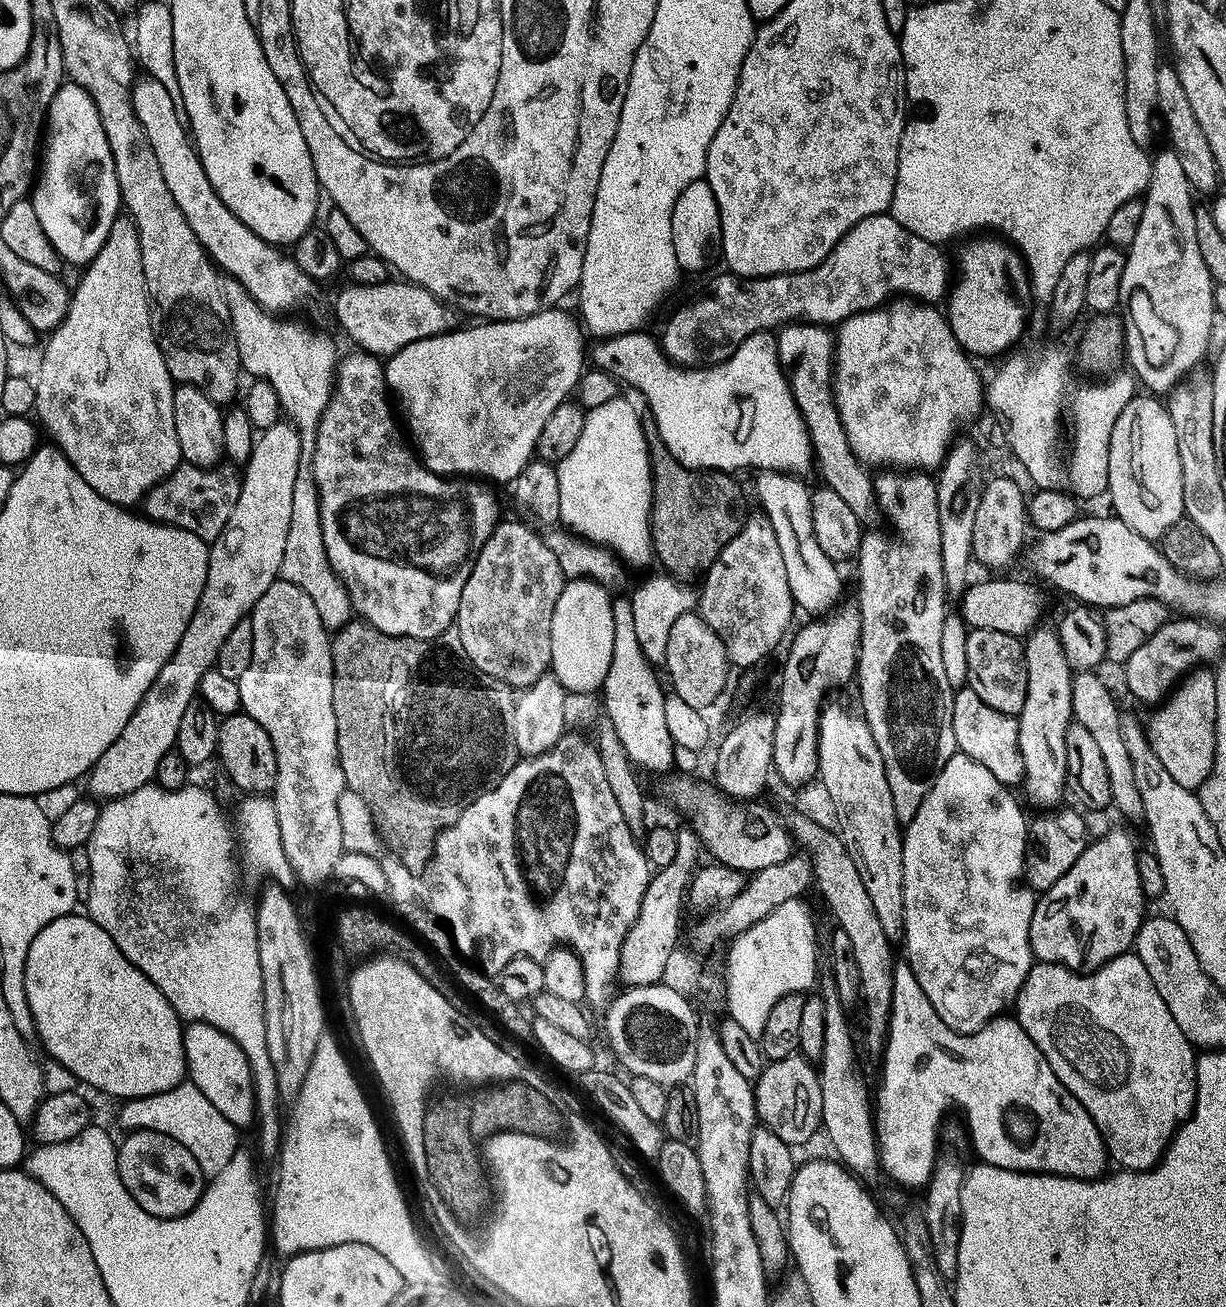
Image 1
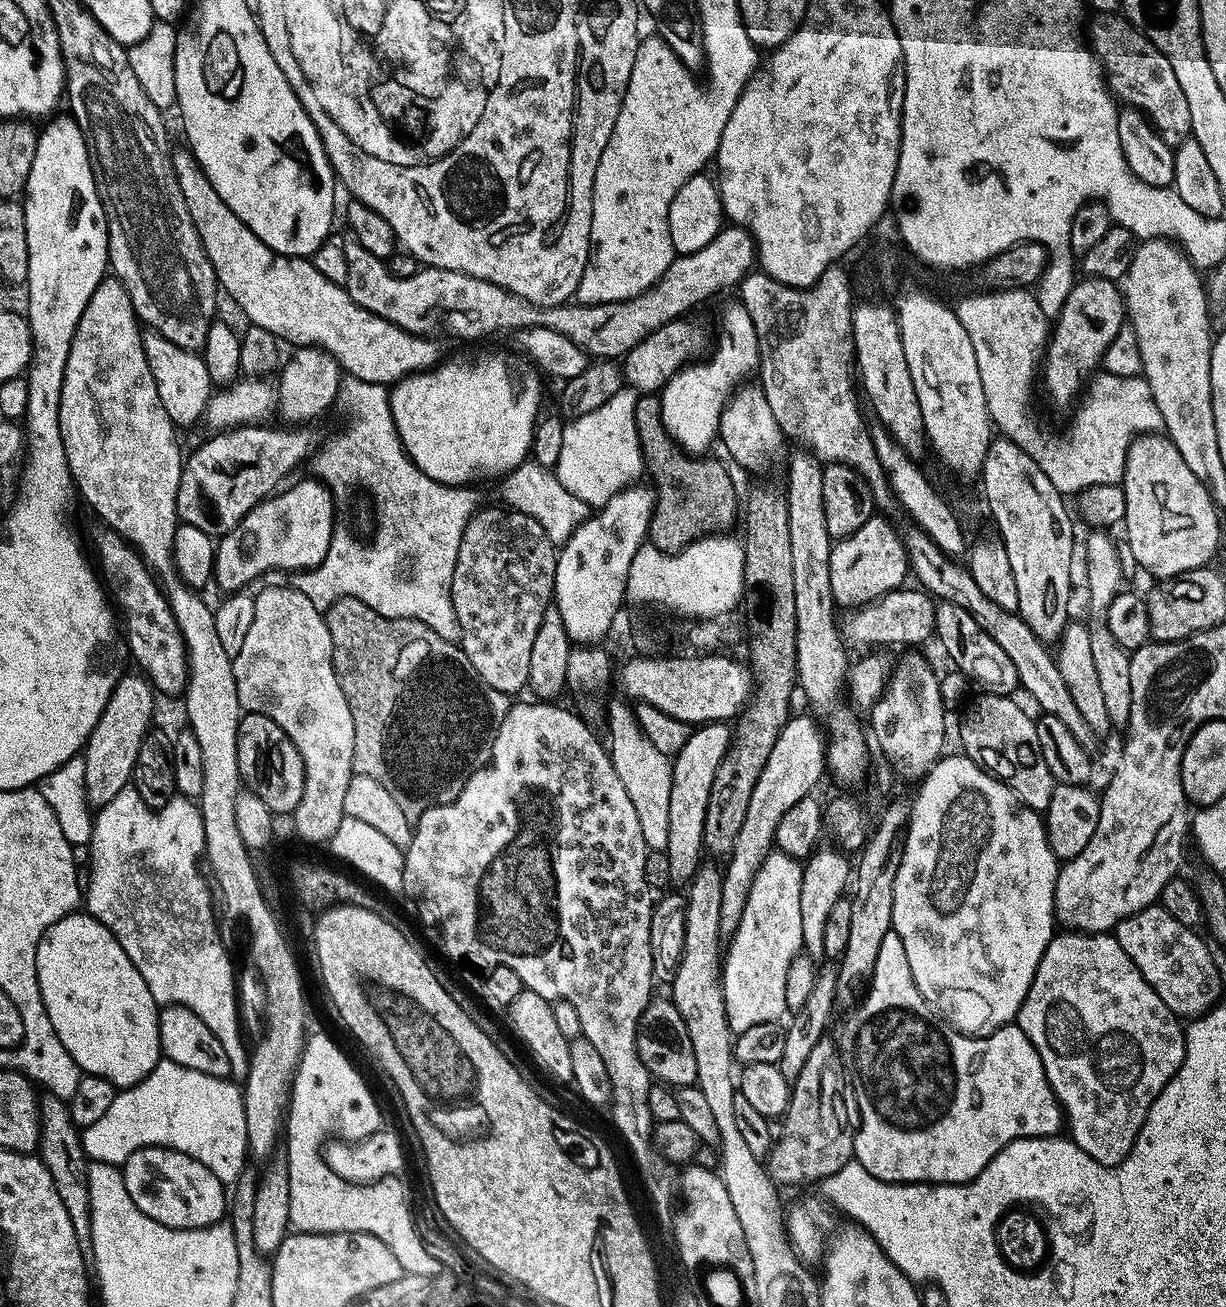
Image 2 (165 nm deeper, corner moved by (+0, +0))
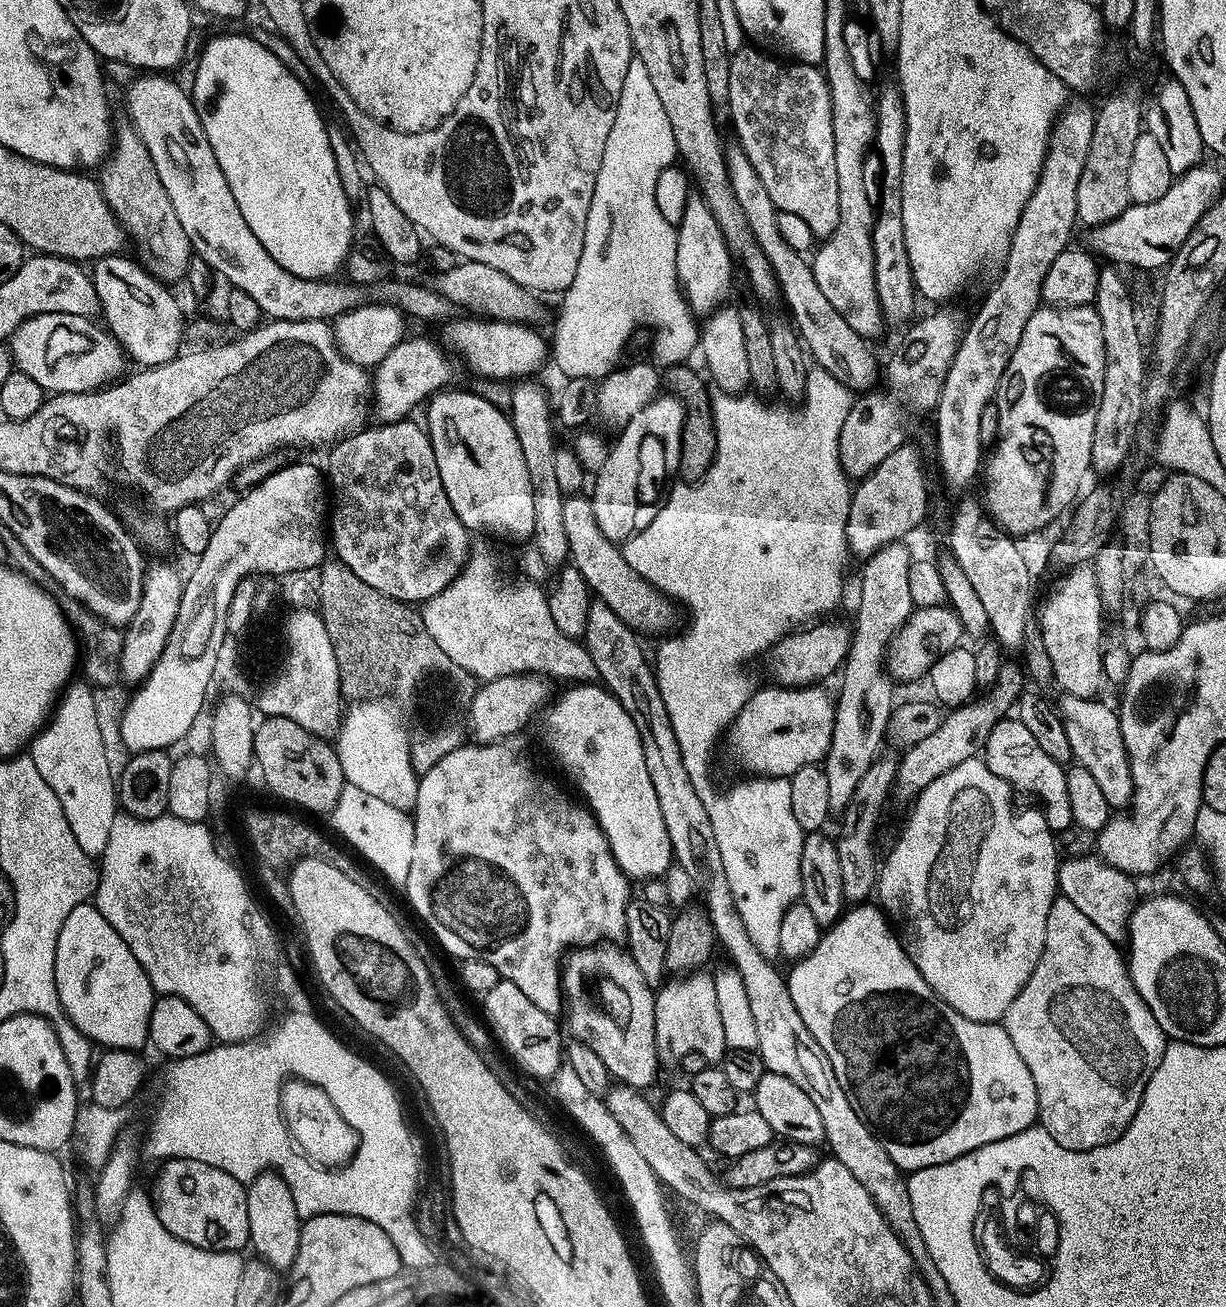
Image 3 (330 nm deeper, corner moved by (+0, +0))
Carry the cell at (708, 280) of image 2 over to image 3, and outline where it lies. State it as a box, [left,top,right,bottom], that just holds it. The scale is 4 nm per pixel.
[435,260,544,326]

